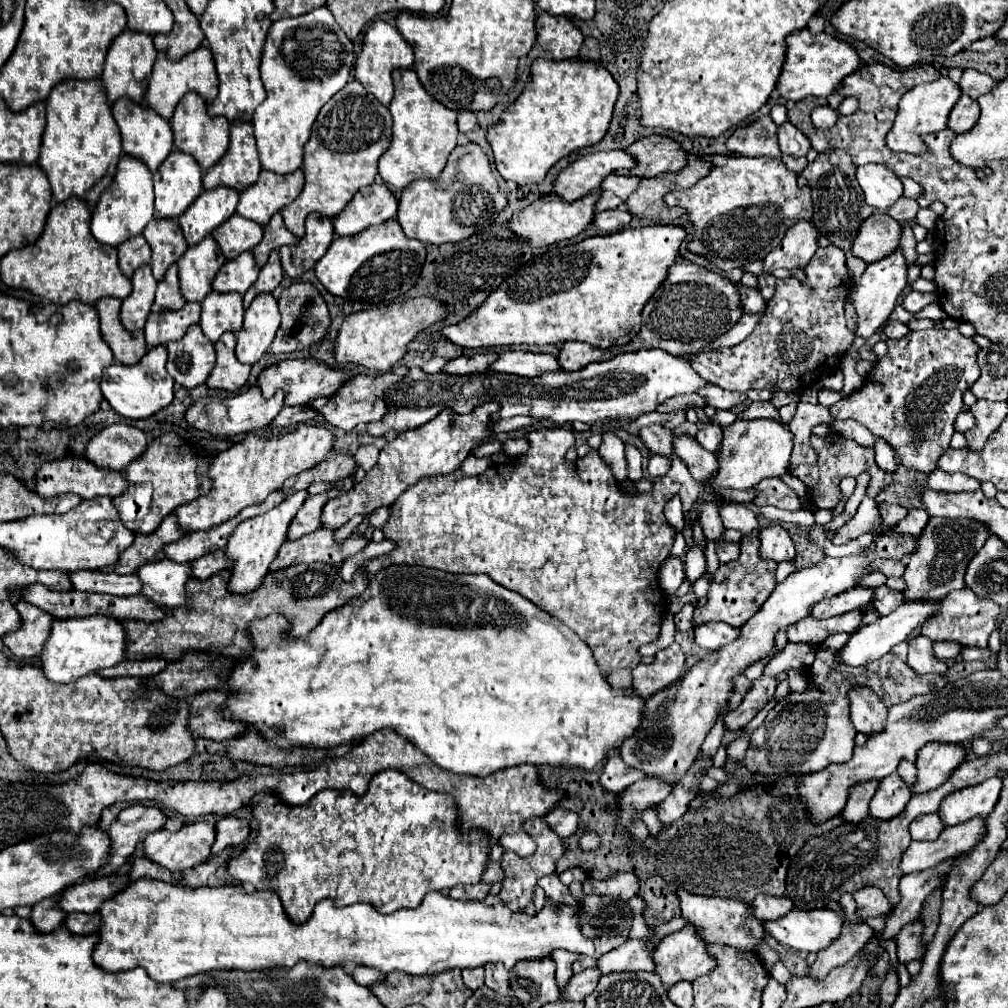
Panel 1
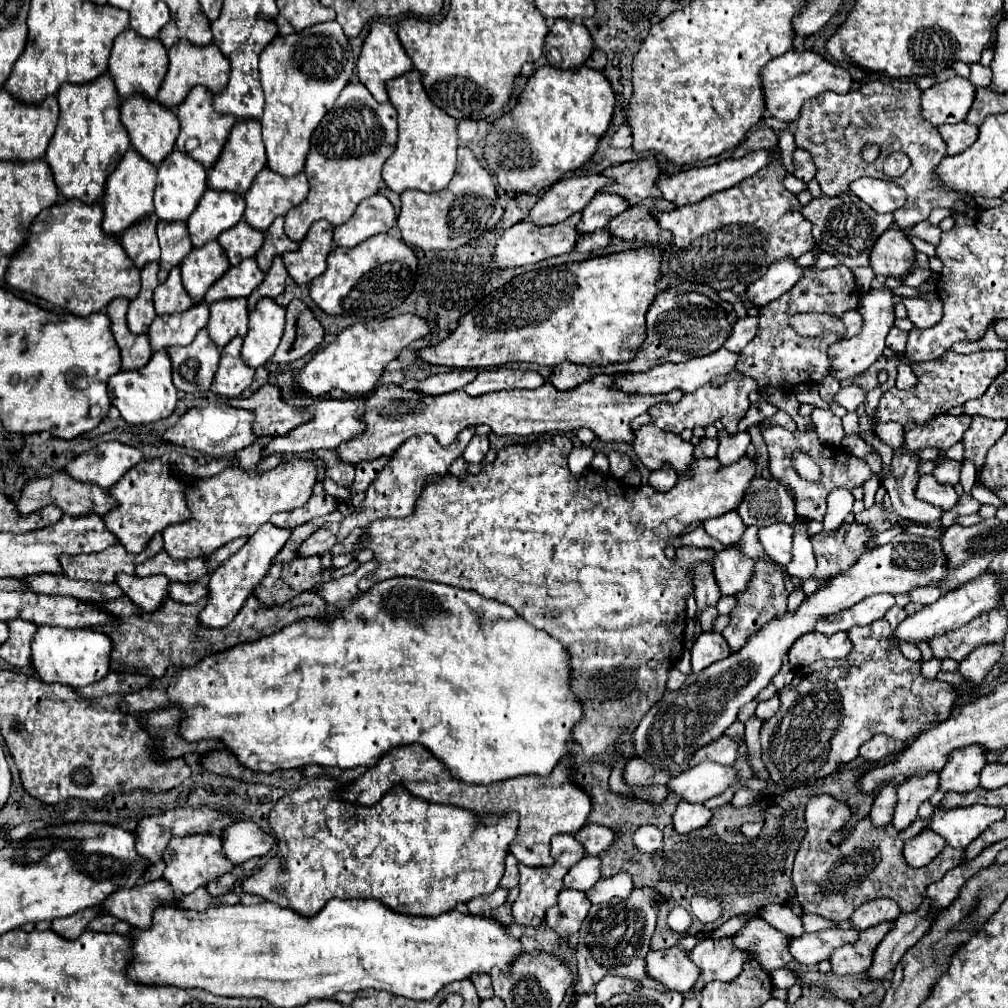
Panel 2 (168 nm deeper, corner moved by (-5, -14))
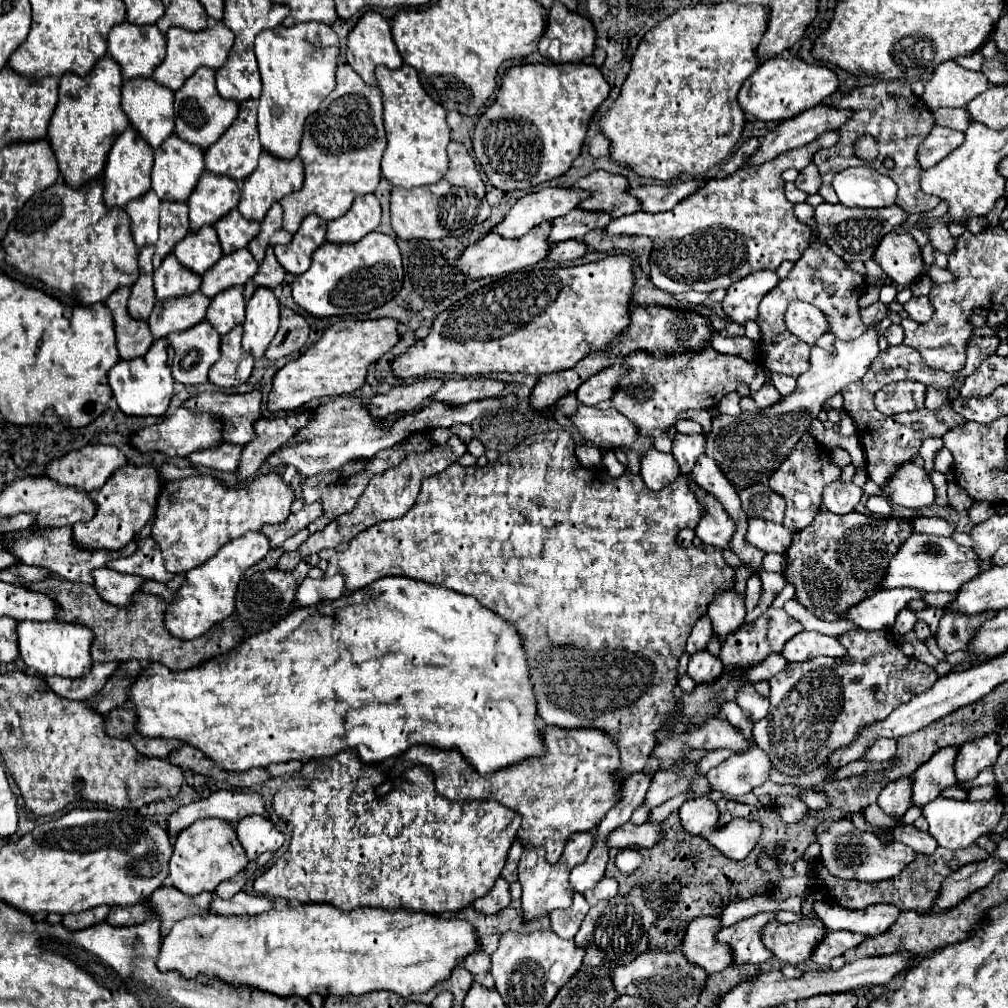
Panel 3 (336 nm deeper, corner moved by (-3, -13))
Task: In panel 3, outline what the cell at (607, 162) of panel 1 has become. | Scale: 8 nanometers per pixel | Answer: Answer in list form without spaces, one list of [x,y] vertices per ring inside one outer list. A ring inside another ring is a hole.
[[[542,188],[534,194],[526,194],[510,208],[494,232],[504,238],[520,238],[542,222],[566,216],[582,198],[586,198],[586,190],[574,188]]]

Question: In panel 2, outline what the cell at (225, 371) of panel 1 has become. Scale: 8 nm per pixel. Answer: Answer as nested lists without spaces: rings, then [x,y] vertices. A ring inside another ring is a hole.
[[[234,337],[222,349],[220,367],[210,387],[212,393],[222,395],[222,397],[240,397],[244,389],[250,387],[254,379],[254,369],[242,361],[240,349],[242,349],[242,337]]]

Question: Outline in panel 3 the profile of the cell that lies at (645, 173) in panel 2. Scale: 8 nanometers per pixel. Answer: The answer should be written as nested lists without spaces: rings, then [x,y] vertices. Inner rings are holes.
[[[596,170],[584,178],[580,178],[574,188],[590,190],[590,198],[586,198],[580,208],[584,210],[604,210],[610,212],[612,218],[632,214],[642,210],[634,198],[628,194],[628,178],[622,174],[610,174],[604,170]]]

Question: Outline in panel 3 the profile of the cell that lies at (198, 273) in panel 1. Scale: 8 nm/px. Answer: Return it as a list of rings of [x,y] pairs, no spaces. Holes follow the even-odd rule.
[[[206,226],[204,230],[188,232],[188,236],[174,248],[174,254],[184,268],[192,270],[198,276],[204,276],[204,272],[222,258],[222,248],[216,230],[212,226]]]

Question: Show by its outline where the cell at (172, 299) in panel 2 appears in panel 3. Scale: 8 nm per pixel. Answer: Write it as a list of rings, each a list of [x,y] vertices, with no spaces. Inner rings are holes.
[[[174,254],[166,256],[162,266],[154,270],[154,292],[158,302],[190,296],[198,290],[200,290],[200,278],[194,278],[190,270],[180,266]]]

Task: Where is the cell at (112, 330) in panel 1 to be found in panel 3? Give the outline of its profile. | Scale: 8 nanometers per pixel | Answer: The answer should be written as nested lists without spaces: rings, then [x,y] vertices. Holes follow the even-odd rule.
[[[124,286],[124,288],[118,288],[106,300],[106,306],[110,308],[110,312],[114,316],[116,346],[118,346],[118,352],[120,352],[122,360],[142,358],[154,342],[154,338],[150,334],[150,328],[148,328],[148,322],[130,318],[128,310],[126,310],[128,296],[130,296],[130,288]]]

